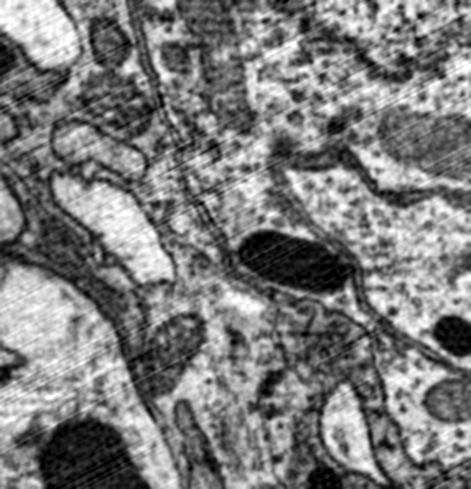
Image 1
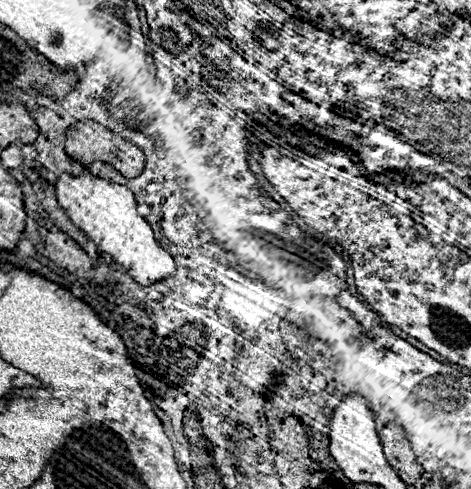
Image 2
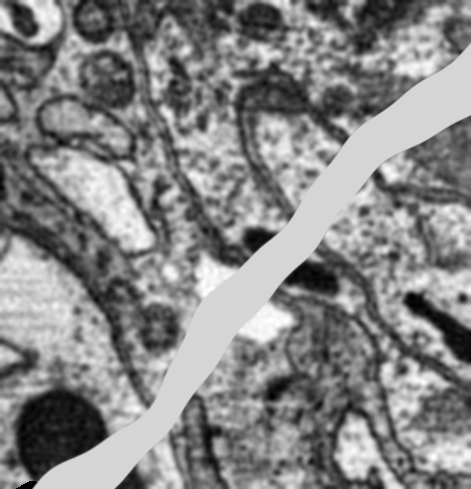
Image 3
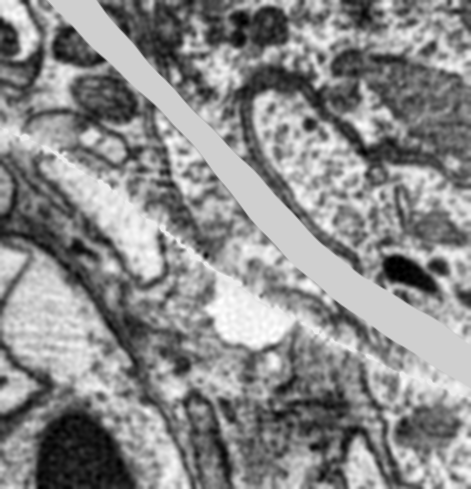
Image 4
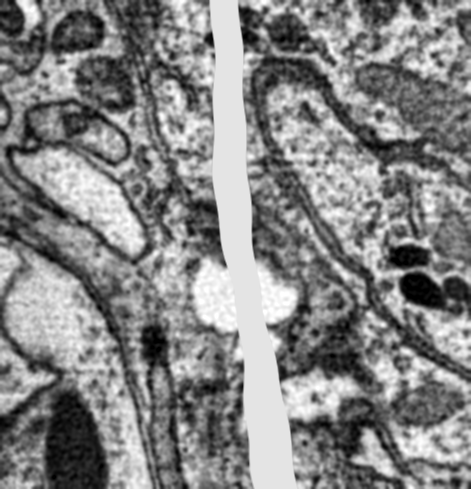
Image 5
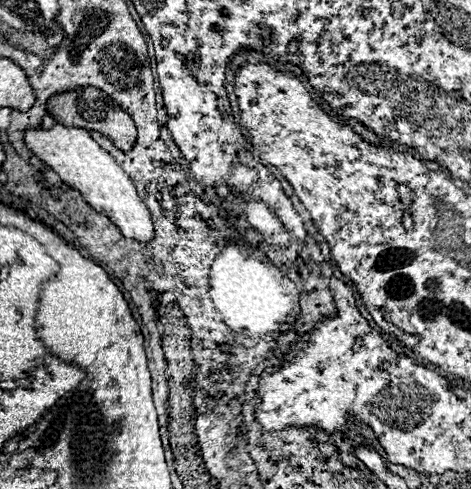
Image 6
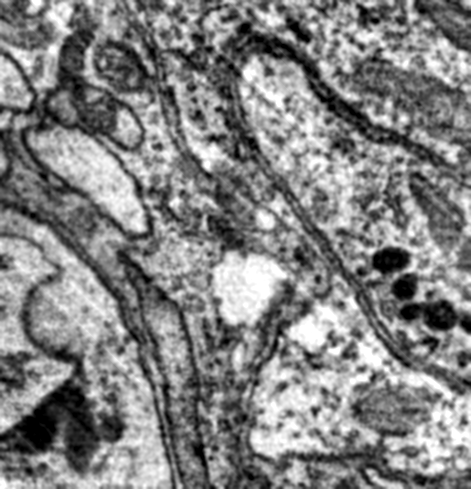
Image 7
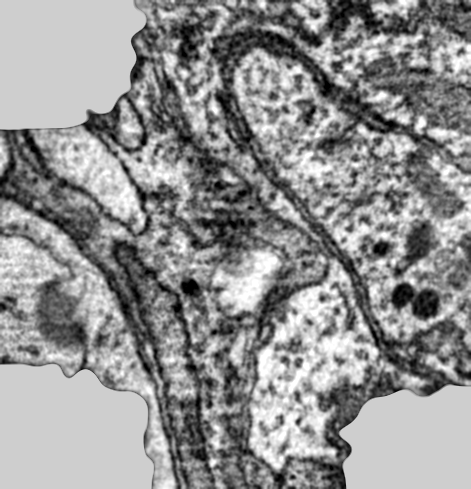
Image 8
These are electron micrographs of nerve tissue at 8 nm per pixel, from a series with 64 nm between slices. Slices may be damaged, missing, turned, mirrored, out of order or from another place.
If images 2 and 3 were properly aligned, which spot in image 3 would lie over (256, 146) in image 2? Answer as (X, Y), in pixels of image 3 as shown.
(258, 136)

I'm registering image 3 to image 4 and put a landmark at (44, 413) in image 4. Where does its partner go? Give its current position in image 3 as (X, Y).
(31, 383)

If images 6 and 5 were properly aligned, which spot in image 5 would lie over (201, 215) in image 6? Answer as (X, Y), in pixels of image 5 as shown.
(189, 219)

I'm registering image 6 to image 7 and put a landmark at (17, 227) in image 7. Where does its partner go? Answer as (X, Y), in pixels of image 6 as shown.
(15, 218)

